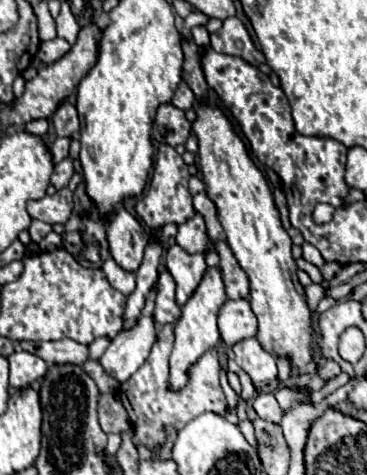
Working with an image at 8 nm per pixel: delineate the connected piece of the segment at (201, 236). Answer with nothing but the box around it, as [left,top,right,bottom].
[176,213,208,253]

